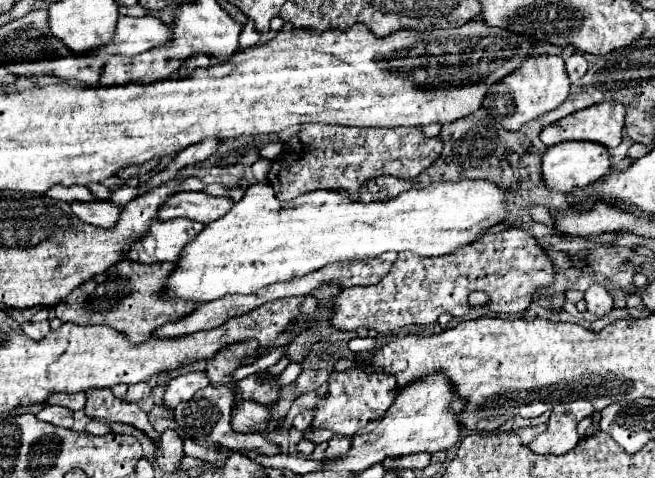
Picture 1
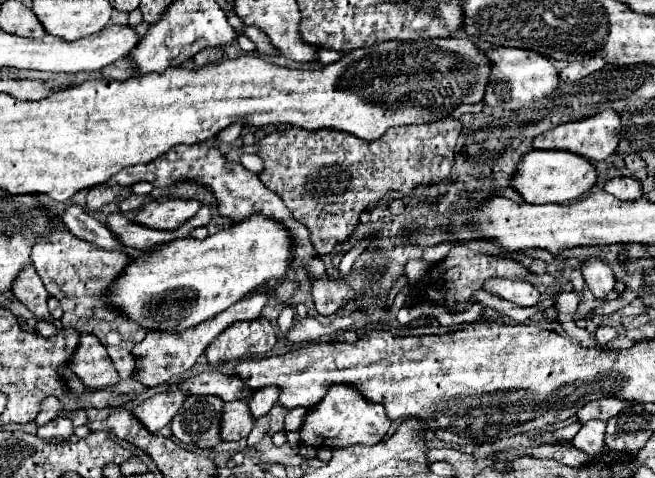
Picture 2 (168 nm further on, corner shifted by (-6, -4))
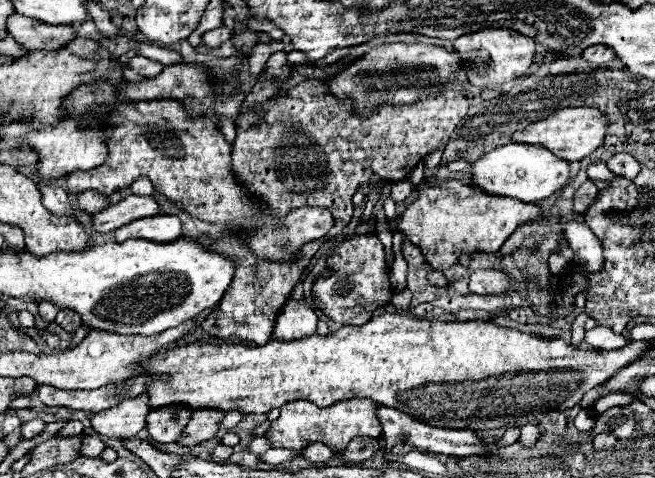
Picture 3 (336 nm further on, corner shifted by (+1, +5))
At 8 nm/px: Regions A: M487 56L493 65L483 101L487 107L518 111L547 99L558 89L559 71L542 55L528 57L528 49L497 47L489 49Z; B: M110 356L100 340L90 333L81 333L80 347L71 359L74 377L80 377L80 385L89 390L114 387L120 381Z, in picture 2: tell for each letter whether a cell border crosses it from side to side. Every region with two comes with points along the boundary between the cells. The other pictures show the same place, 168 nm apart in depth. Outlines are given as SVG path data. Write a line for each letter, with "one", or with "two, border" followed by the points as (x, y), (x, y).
A: one
B: one

